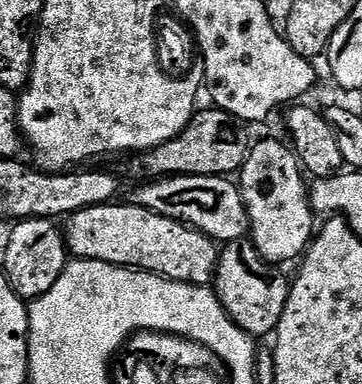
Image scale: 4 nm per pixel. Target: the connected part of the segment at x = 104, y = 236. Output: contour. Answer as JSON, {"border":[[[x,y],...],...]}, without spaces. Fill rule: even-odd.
{"border":[[[115,201],[106,203],[103,207],[89,207],[83,211],[78,211],[76,214],[69,216],[68,223],[70,223],[70,231],[68,227],[68,251],[74,259],[95,259],[96,261],[104,261],[111,263],[117,267],[129,267],[136,271],[146,271],[150,275],[162,275],[166,279],[171,279],[177,283],[191,283],[197,287],[205,287],[213,284],[216,279],[216,272],[218,270],[218,256],[220,254],[220,247],[217,242],[210,238],[210,236],[202,234],[195,227],[186,226],[180,220],[169,220],[168,217],[161,216],[158,213],[150,212],[148,208],[135,205],[133,202],[122,203],[123,201]]]}

